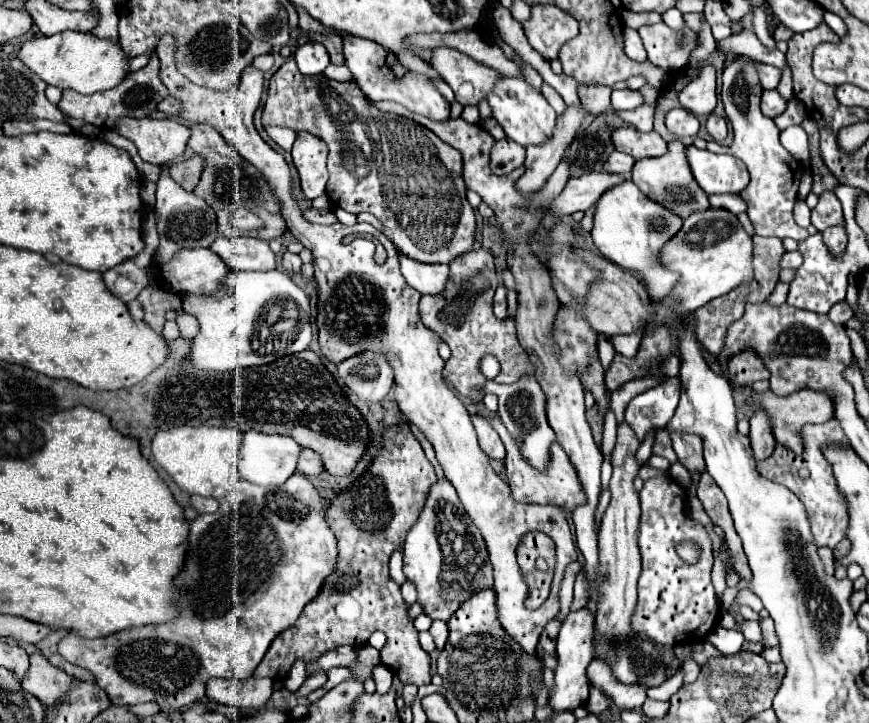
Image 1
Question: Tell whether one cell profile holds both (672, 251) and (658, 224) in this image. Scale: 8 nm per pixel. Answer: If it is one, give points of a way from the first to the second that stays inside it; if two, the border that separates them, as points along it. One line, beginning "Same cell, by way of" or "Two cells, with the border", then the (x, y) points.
Two cells, with the border (679, 278), (676, 272), (668, 271), (659, 262), (657, 256), (660, 249), (668, 242), (668, 239), (671, 239), (680, 231), (684, 220)

